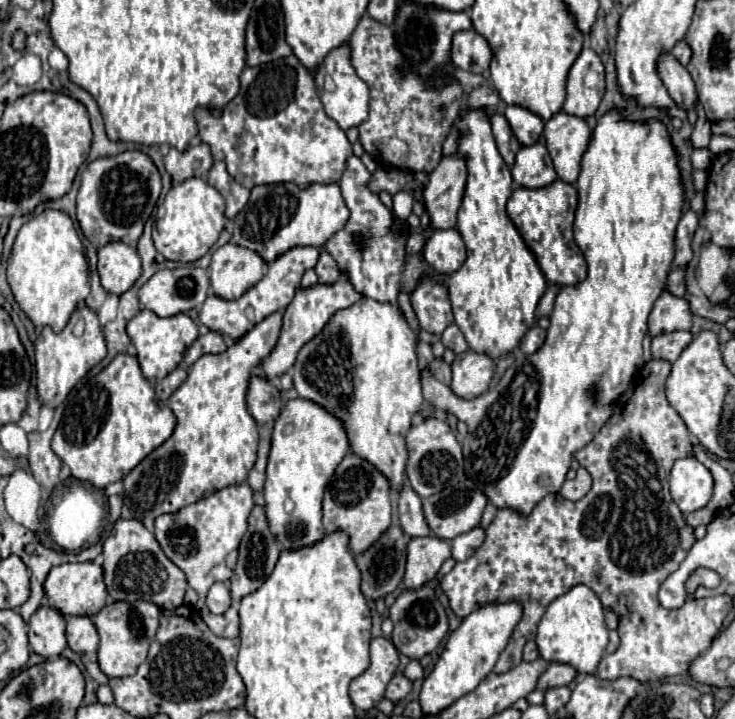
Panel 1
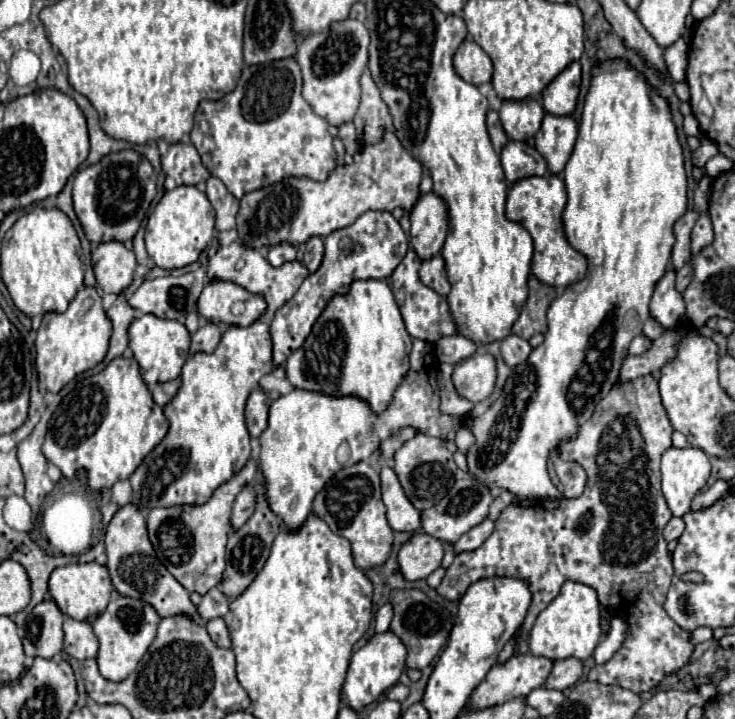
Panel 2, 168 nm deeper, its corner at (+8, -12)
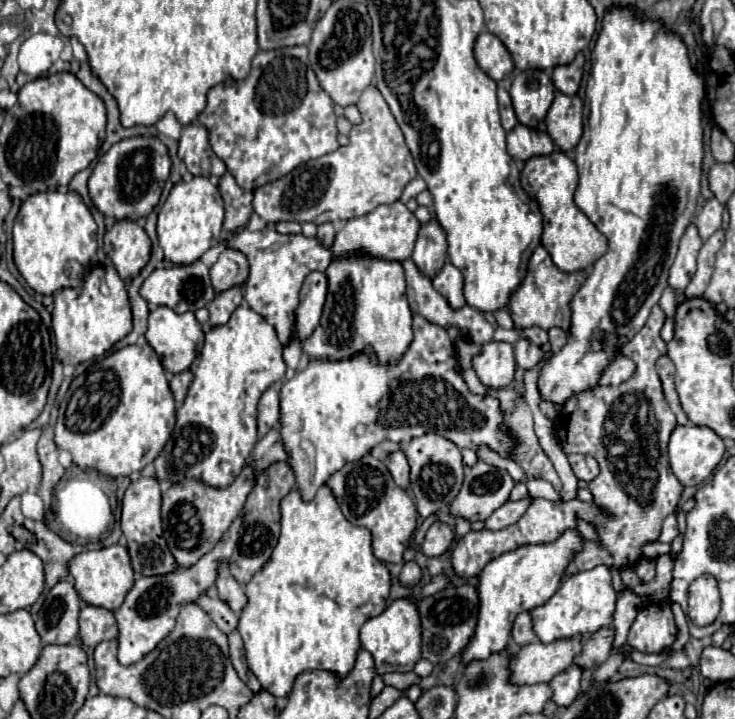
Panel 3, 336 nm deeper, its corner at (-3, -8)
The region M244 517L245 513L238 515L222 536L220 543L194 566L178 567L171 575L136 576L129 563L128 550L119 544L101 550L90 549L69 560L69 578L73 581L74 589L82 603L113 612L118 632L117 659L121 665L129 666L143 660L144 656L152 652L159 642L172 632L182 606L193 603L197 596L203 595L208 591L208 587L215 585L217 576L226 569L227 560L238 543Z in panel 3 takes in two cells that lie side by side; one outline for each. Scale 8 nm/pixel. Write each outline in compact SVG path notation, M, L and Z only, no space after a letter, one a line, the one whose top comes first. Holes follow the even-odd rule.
M245 513L238 515L222 536L220 543L216 544L211 552L200 558L194 566L178 567L178 570L172 572L171 575L151 577L137 575L135 577L134 585L129 588L122 605L113 612L118 632L117 659L121 665L129 666L143 660L144 656L152 652L159 642L172 632L182 606L193 603L193 600L197 600L197 596L203 595L208 591L208 587L215 585L217 576L226 569L227 560L238 543L244 517Z
M113 544L101 550L89 550L74 556L68 562L69 578L82 603L97 606L114 612L120 608L122 601L135 582L135 573L129 563L128 550L119 544Z

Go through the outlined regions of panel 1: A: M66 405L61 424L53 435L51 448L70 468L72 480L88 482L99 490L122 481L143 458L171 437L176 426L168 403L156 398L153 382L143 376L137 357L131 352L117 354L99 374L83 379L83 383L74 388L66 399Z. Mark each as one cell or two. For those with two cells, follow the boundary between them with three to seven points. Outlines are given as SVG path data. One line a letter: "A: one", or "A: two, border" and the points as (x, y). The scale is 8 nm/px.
A: one

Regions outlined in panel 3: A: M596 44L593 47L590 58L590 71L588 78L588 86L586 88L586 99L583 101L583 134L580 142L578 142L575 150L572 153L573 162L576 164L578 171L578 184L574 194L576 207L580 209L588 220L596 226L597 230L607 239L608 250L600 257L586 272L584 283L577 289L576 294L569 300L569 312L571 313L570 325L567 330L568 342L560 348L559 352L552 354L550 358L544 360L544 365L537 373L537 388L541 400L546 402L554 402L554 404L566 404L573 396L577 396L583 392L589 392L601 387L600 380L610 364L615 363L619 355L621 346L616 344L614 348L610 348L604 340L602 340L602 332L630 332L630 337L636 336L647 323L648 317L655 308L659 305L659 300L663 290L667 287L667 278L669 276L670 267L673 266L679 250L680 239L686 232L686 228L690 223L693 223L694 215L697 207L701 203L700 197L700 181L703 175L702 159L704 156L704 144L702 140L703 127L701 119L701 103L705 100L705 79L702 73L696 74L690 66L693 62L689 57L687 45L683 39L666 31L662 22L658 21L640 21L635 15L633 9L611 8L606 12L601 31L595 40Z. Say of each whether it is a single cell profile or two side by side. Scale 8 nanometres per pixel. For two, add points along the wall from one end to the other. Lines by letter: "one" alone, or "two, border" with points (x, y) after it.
A: one

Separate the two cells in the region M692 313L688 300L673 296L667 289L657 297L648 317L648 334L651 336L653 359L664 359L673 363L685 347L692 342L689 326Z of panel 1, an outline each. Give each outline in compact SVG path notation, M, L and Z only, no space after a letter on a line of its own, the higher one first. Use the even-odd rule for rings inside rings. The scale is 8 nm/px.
M667 289L657 297L648 317L648 334L651 339L661 334L683 330L692 325L688 300L673 296Z
M689 328L655 336L651 341L652 358L664 359L673 363L685 347L692 342L692 338L694 336L691 335Z

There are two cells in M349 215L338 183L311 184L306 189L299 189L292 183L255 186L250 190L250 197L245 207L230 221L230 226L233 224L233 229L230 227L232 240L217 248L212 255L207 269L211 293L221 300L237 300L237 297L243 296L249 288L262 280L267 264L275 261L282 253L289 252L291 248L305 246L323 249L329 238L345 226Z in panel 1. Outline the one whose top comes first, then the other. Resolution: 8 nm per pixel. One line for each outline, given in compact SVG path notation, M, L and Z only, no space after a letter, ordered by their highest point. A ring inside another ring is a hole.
M292 183L255 186L250 190L250 197L245 207L230 221L230 226L233 224L233 229L230 227L232 234L230 243L252 250L268 264L275 261L282 253L289 252L291 248L312 246L323 249L329 238L345 226L349 215L338 183L311 184L306 189L299 189Z
M228 243L217 248L208 266L210 291L221 300L237 300L262 280L267 263L252 250Z

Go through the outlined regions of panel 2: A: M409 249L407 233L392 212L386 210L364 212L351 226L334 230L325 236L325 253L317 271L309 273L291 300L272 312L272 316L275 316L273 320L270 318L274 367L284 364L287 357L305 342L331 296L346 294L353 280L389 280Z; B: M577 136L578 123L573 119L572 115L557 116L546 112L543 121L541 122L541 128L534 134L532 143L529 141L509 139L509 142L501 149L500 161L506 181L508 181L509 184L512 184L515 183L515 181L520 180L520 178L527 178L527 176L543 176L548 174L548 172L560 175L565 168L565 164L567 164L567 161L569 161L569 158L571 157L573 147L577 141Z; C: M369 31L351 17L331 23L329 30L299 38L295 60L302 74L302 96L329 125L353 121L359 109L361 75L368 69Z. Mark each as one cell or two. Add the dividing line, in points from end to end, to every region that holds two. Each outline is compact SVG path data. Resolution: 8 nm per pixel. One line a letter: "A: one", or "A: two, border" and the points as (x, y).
A: one
B: two, border (532, 143), (546, 161), (549, 171)
C: one

